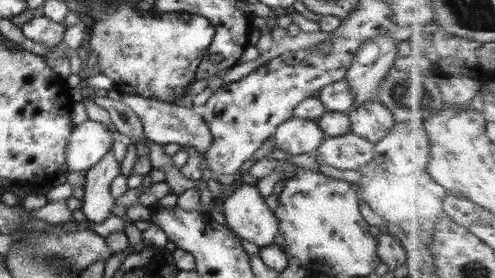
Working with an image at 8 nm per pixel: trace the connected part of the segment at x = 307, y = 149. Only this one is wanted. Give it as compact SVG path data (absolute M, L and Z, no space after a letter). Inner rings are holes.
M291 117L277 125L273 139L277 149L288 155L301 155L315 151L323 139L323 134L315 121Z

